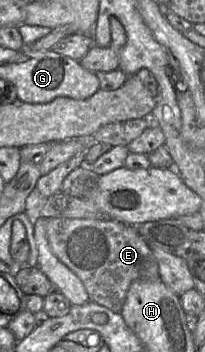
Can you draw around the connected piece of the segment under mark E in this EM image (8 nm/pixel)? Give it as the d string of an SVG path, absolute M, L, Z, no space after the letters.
M46 218L46 235L54 255L72 270L82 281L90 300L116 313L121 313L127 291L135 280L158 280L158 263L148 242L132 225L114 219Z

